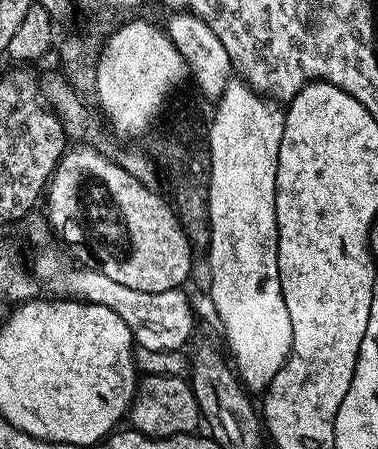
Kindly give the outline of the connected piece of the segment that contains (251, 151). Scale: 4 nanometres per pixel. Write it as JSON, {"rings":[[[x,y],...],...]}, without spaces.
{"rings":[[[232,80],[226,85],[226,91],[222,93],[217,101],[218,106],[214,110],[214,123],[208,126],[208,141],[210,143],[210,249],[208,261],[212,268],[212,288],[208,291],[208,298],[226,329],[226,340],[230,344],[230,352],[233,363],[236,365],[236,372],[247,391],[265,392],[276,380],[276,372],[284,368],[284,364],[290,355],[292,348],[292,319],[288,316],[288,304],[284,304],[284,296],[280,288],[280,272],[278,271],[278,225],[276,224],[276,164],[280,152],[280,136],[282,135],[283,111],[269,98],[263,98],[251,90],[245,82]]]}

